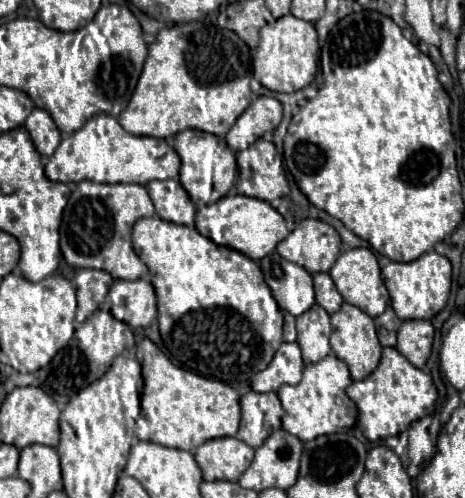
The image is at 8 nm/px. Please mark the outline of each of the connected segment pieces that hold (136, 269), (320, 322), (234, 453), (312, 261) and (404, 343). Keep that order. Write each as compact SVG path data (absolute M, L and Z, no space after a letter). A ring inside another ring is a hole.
M79 182L77 190L69 196L69 202L63 210L61 222L61 254L65 262L73 268L97 268L109 272L115 280L137 280L149 274L143 260L135 254L131 246L131 228L139 218L153 216L155 208L147 194L147 188L141 184L97 184L97 182Z
M313 304L305 314L297 318L297 344L301 346L301 356L305 364L319 362L331 352L329 334L329 314L319 304Z
M213 438L201 444L195 460L205 480L239 480L253 460L253 448L237 438Z
M313 218L299 222L297 228L277 246L277 252L285 260L303 266L309 274L329 272L339 250L341 238L335 228Z
M405 320L397 332L397 350L417 368L423 368L433 344L433 326L425 320Z

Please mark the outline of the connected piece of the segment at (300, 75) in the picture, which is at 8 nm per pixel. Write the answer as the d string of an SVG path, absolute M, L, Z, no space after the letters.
M287 14L261 28L259 46L253 58L253 76L273 92L297 92L309 86L319 68L319 42L311 22Z

